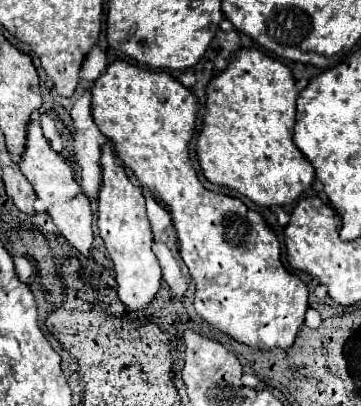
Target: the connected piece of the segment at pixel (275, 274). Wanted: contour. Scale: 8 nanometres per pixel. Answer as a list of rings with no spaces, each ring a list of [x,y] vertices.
[[[116,60],[92,86],[92,114],[100,132],[114,144],[116,156],[150,192],[158,194],[168,208],[174,228],[178,232],[180,256],[190,270],[190,278],[196,286],[194,308],[196,312],[222,334],[260,350],[288,348],[304,324],[308,310],[308,286],[286,270],[280,258],[280,240],[266,220],[248,210],[248,206],[220,192],[206,190],[190,162],[190,142],[196,132],[198,98],[182,86],[168,72],[140,68],[124,60]]]

